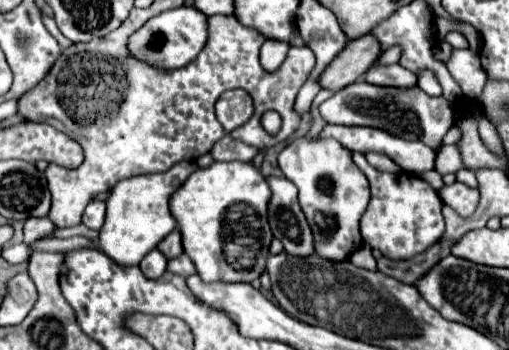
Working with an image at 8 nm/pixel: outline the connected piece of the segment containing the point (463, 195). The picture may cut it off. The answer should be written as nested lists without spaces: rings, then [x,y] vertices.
[[[454,183],[454,185],[444,185],[440,191],[438,191],[440,199],[444,201],[444,205],[452,207],[458,215],[462,217],[470,217],[476,207],[478,207],[478,189],[472,189],[468,185],[462,185],[462,183]]]

